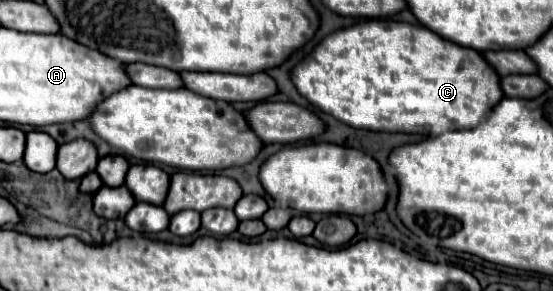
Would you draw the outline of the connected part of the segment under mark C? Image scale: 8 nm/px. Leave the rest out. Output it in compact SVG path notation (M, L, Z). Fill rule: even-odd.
M371 19L325 37L321 45L295 67L293 83L303 97L335 119L357 129L387 133L429 135L433 129L433 135L441 135L453 129L475 129L485 119L485 113L505 97L505 93L501 93L501 77L479 51L447 41L427 27L391 19Z

